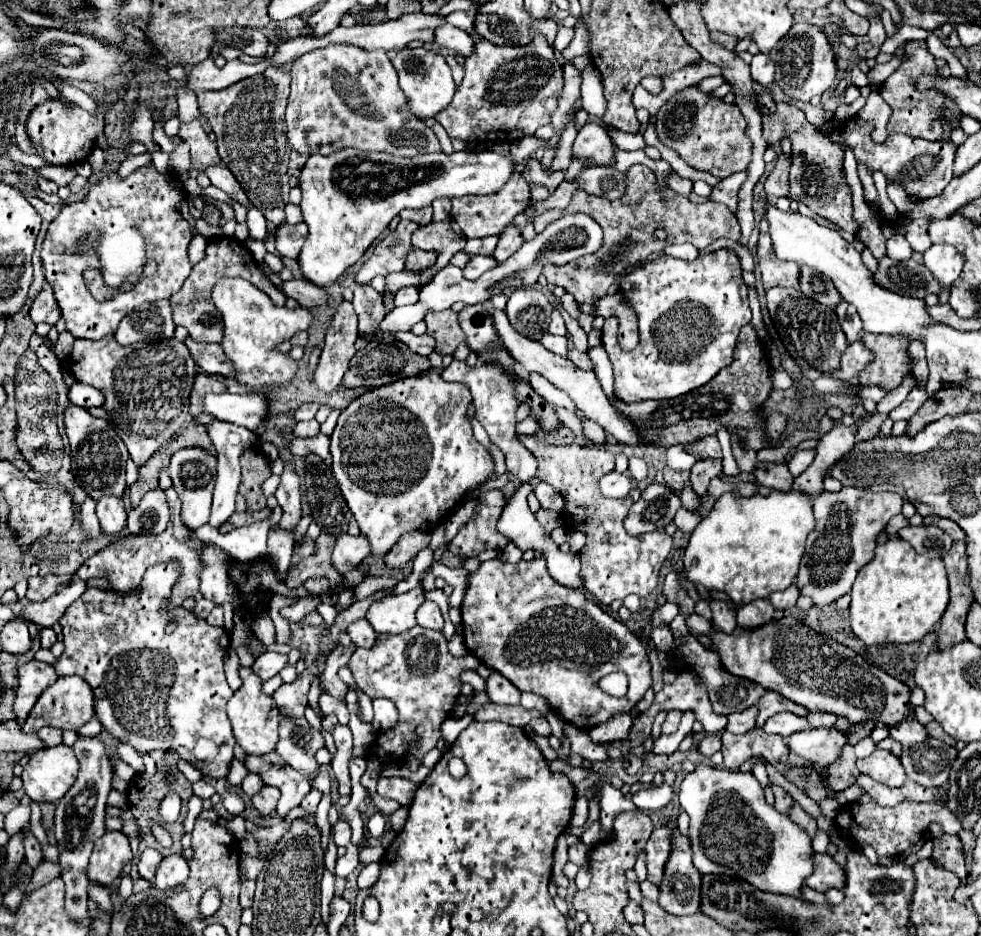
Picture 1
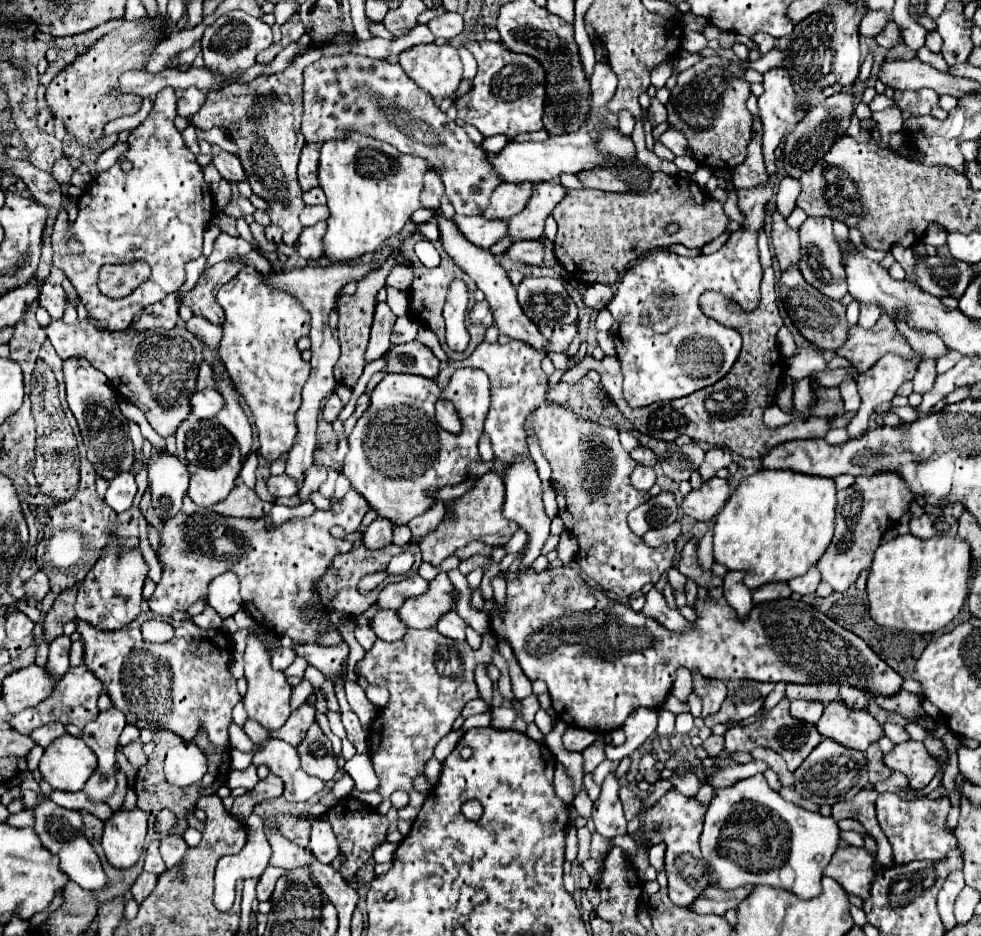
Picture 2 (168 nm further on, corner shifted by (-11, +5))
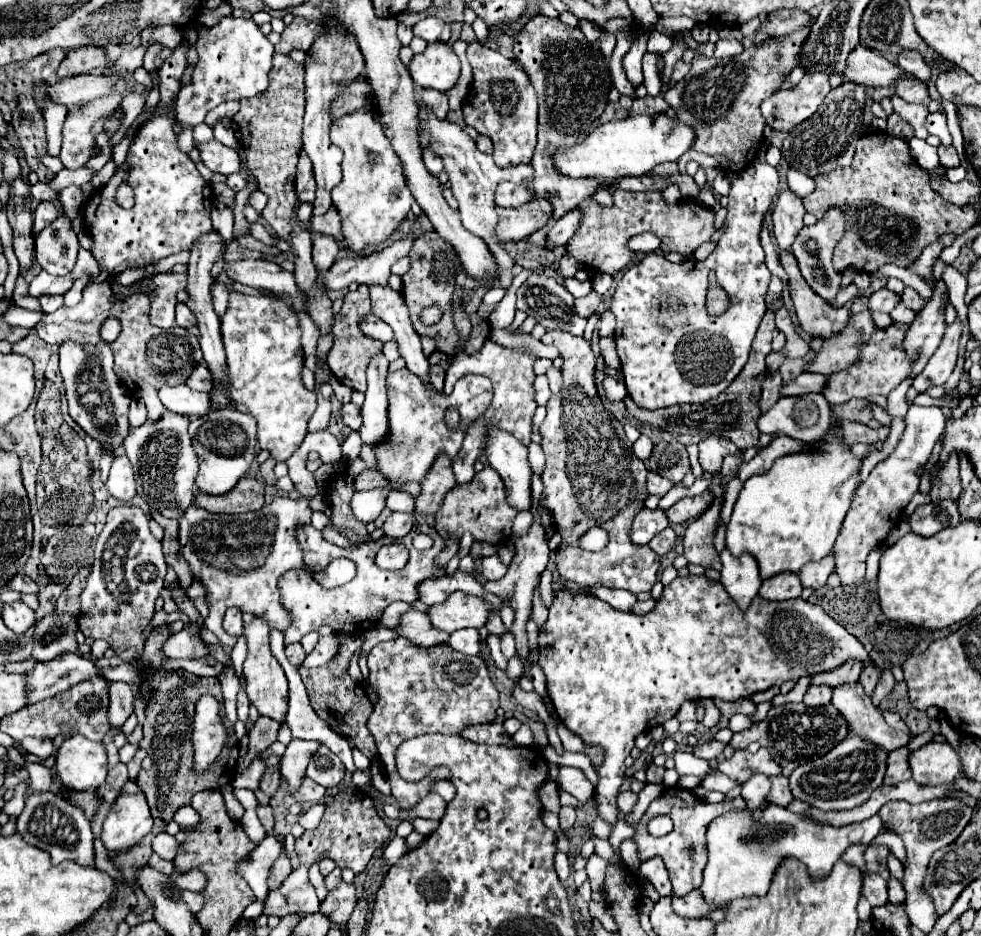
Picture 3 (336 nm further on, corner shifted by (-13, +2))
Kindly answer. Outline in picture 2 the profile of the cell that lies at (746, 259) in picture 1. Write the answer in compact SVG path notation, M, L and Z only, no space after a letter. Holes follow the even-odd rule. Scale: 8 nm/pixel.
M766 268L764 278L760 285L760 306L754 312L744 312L740 306L736 306L730 298L716 294L716 292L704 292L700 296L700 308L708 318L724 324L724 326L734 326L744 340L742 352L728 372L720 382L702 388L700 392L694 392L692 396L680 398L680 400L670 400L668 404L652 404L648 408L632 408L622 396L622 372L620 372L620 362L616 356L606 356L604 360L594 360L592 356L586 356L576 368L566 372L561 378L561 382L574 385L585 376L589 370L596 370L602 374L602 386L614 398L616 406L620 412L644 434L650 434L660 440L674 440L680 434L690 436L696 442L706 442L710 446L722 446L738 456L744 458L762 458L768 450L774 446L788 442L788 440L798 440L798 438L824 438L826 432L832 428L830 418L812 418L808 422L794 420L782 428L770 430L762 422L762 412L768 404L774 402L776 386L778 380L784 374L782 366L782 356L776 352L776 332L782 326L782 316L776 306L776 290L774 290L774 270Z

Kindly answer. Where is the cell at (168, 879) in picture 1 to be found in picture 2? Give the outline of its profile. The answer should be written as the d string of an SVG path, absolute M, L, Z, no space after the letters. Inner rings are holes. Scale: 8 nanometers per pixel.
M170 834L160 840L160 854L166 862L166 868L174 868L176 864L180 864L180 858L184 858L186 850L188 850L188 844L184 842L182 836Z

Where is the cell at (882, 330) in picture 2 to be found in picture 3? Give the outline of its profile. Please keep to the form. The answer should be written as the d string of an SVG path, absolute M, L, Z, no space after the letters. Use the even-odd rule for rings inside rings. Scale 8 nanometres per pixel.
M868 311L852 315L846 329L840 335L824 341L820 355L810 365L810 371L832 375L846 367L852 367L858 361L862 343L866 343L866 339L870 339L874 331L876 325Z

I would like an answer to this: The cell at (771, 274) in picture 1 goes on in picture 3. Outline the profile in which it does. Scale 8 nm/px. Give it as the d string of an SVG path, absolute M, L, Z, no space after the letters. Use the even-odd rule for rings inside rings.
M790 189L782 191L778 197L778 203L772 211L772 221L774 221L774 237L778 243L780 251L790 251L798 231L804 227L802 215L804 215L804 205L800 197L796 197Z

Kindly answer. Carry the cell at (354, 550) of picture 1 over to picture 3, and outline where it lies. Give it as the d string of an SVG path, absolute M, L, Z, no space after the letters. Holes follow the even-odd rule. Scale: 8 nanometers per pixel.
M392 513L386 519L386 523L382 525L382 531L390 539L402 539L404 535L410 533L414 521L416 521L416 513L412 513L412 515L408 515L408 513Z

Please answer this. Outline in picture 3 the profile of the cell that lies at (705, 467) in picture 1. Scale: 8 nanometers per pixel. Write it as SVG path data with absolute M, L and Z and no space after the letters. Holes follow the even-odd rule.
M706 437L706 439L700 439L698 443L700 447L700 465L706 473L718 473L720 467L722 467L722 459L726 455L738 455L738 447L734 443L730 443L728 439L722 439L722 437Z

